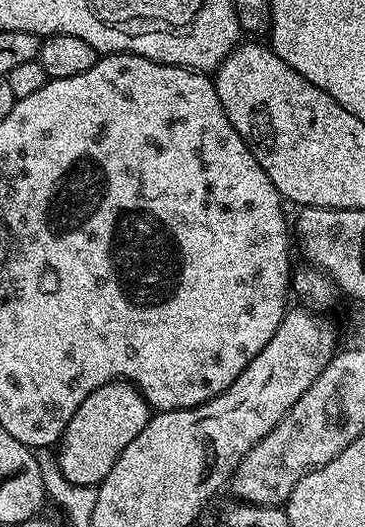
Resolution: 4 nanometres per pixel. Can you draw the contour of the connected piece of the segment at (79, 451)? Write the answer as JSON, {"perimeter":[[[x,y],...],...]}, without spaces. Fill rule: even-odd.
{"perimeter":[[[113,381],[91,391],[91,395],[79,403],[79,411],[71,415],[71,423],[67,423],[56,446],[55,456],[61,473],[73,485],[100,485],[107,471],[115,467],[115,459],[123,455],[123,447],[147,427],[150,416],[149,405],[132,384]]]}

